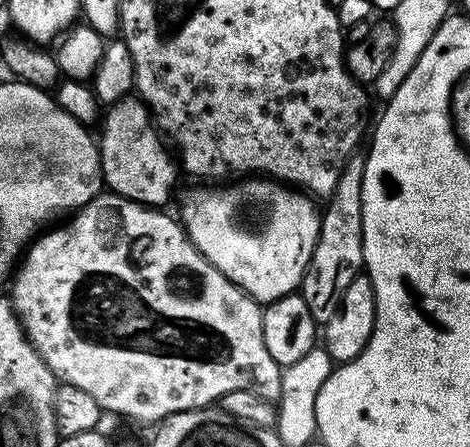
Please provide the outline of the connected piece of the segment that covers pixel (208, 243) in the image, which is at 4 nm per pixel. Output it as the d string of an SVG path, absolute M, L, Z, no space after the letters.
M244 177L241 179L244 179L241 183L232 183L229 187L222 187L220 189L206 189L198 192L194 198L188 198L182 207L182 215L180 214L180 217L189 239L204 258L216 269L220 270L234 285L241 287L257 303L267 305L273 303L275 299L280 299L283 295L293 294L299 288L302 277L308 268L310 257L314 253L314 245L320 236L321 212L318 210L318 207L316 211L315 205L312 204L315 202L303 190L293 189L291 186L285 185L283 182L271 177Z

